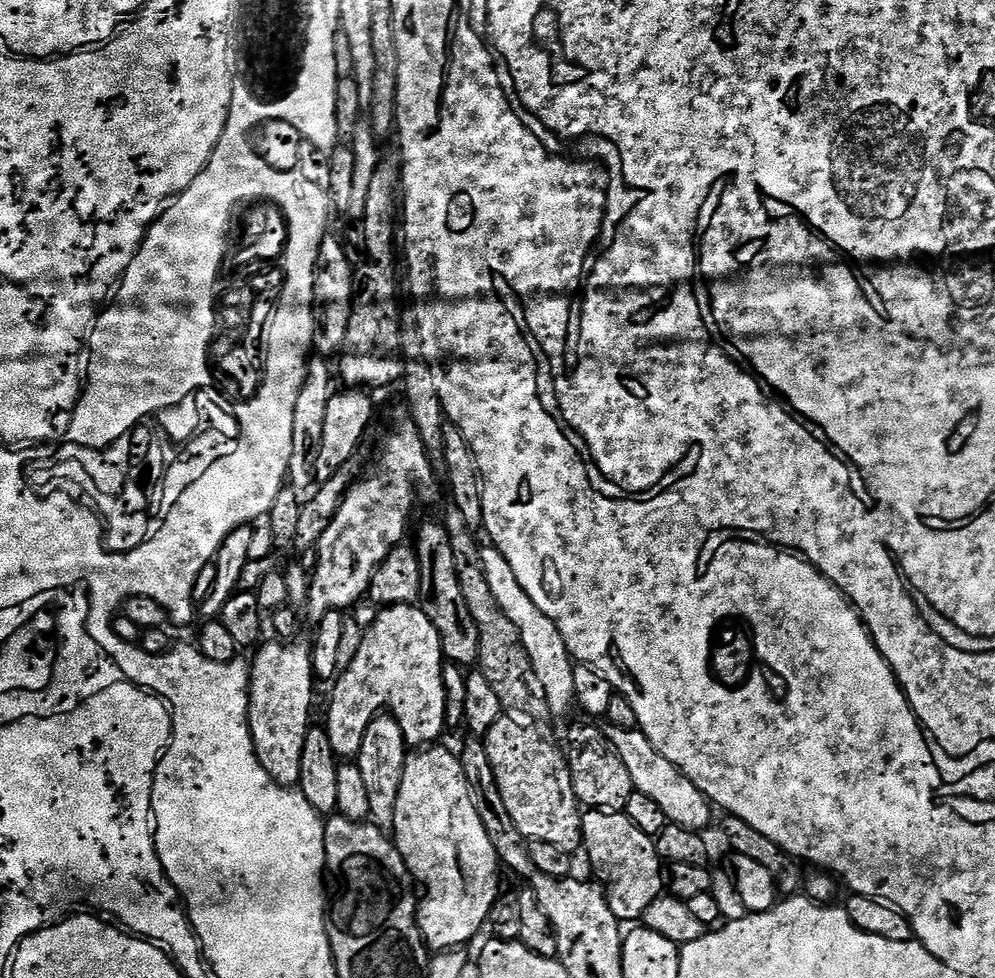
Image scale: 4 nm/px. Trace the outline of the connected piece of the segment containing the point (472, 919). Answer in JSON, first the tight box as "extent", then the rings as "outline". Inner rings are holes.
{"extent":[390,746,502,952],"outline":[[[424,746],[409,755],[390,829],[408,873],[422,889],[416,921],[425,944],[436,952],[468,946],[480,927],[489,923],[491,908],[502,892],[502,865],[474,802],[470,802],[460,757],[453,749],[440,747]]]}

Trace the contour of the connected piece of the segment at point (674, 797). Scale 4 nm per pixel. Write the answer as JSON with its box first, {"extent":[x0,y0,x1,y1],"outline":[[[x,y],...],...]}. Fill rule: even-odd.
{"extent":[606,727,714,832],"outline":[[[609,727],[606,735],[614,750],[618,750],[618,758],[626,762],[626,771],[630,774],[633,789],[648,795],[661,808],[662,814],[666,814],[669,824],[686,826],[695,832],[705,831],[704,828],[709,824],[712,812],[714,813],[711,801],[698,790],[698,786],[694,786],[689,776],[682,774],[682,770],[678,770],[678,766],[670,762],[670,758],[662,758],[662,754],[654,750],[650,738],[646,738],[646,734],[641,732],[639,727]]]}

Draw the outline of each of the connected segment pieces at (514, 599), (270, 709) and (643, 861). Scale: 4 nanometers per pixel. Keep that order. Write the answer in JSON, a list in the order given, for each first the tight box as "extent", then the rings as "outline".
[{"extent":[480,546,576,717],"outline":[[[484,546],[481,547],[480,553],[482,554],[482,570],[486,570],[486,582],[490,582],[490,590],[494,594],[498,606],[502,606],[506,618],[510,618],[510,622],[514,622],[514,626],[518,626],[522,646],[526,646],[526,654],[530,654],[530,662],[534,662],[534,674],[538,674],[538,679],[546,690],[549,713],[553,717],[566,715],[576,704],[574,661],[558,626],[554,626],[554,622],[550,622],[550,618],[546,618],[546,614],[542,614],[542,610],[538,610],[538,606],[534,606],[534,602],[530,602],[526,590],[522,590],[522,586],[518,586],[518,582],[514,578],[514,570],[510,570],[510,562],[506,562],[506,558],[502,558],[502,554],[497,548]]]},{"extent":[248,642,312,788],"outline":[[[275,642],[276,644],[259,645],[256,657],[250,660],[250,679],[248,682],[248,725],[254,742],[254,750],[258,762],[262,762],[262,770],[270,774],[275,784],[290,788],[300,783],[302,774],[302,745],[306,743],[306,734],[312,720],[312,650],[307,643]]]},{"extent":[580,811,665,922],"outline":[[[585,811],[580,817],[580,829],[583,855],[588,855],[596,871],[595,879],[604,886],[610,910],[614,910],[621,922],[639,921],[650,904],[665,891],[655,839],[642,834],[623,812]]]}]

